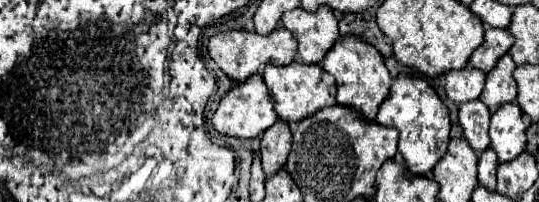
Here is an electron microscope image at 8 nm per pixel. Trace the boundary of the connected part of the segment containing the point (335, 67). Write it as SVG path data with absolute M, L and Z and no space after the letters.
M347 34L343 38L339 38L333 48L327 52L327 56L323 58L321 66L335 76L337 80L337 102L339 104L347 104L353 106L355 110L359 110L365 118L375 118L377 116L377 108L379 104L387 98L389 94L389 86L391 86L391 74L383 62L383 54L371 46L369 42L361 40L359 36Z

